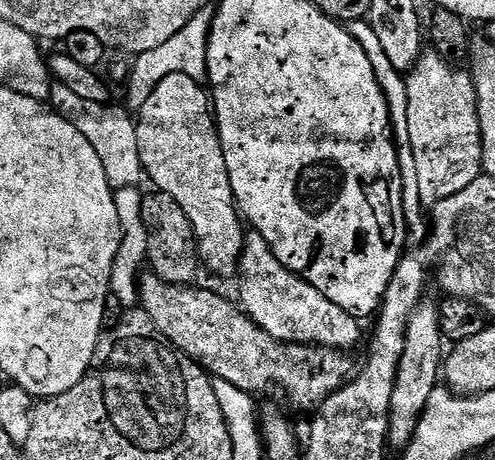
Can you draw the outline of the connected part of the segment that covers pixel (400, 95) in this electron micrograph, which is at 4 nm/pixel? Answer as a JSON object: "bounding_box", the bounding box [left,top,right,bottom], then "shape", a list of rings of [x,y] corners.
{"bounding_box":[348,20,428,251],"shape":[[[357,20],[348,25],[349,32],[359,45],[363,46],[363,51],[367,53],[367,57],[371,60],[371,67],[375,70],[376,80],[379,81],[380,88],[383,89],[384,96],[387,97],[390,119],[393,123],[394,138],[397,141],[398,155],[400,157],[400,175],[403,181],[403,209],[405,219],[405,246],[408,250],[417,251],[424,246],[428,239],[428,222],[427,213],[421,203],[421,195],[419,193],[418,177],[415,164],[413,149],[411,147],[411,139],[409,139],[409,123],[408,115],[408,87],[406,78],[402,72],[397,71],[391,61],[388,60],[387,53],[380,44],[379,37],[375,31],[371,29],[368,20]]]}

